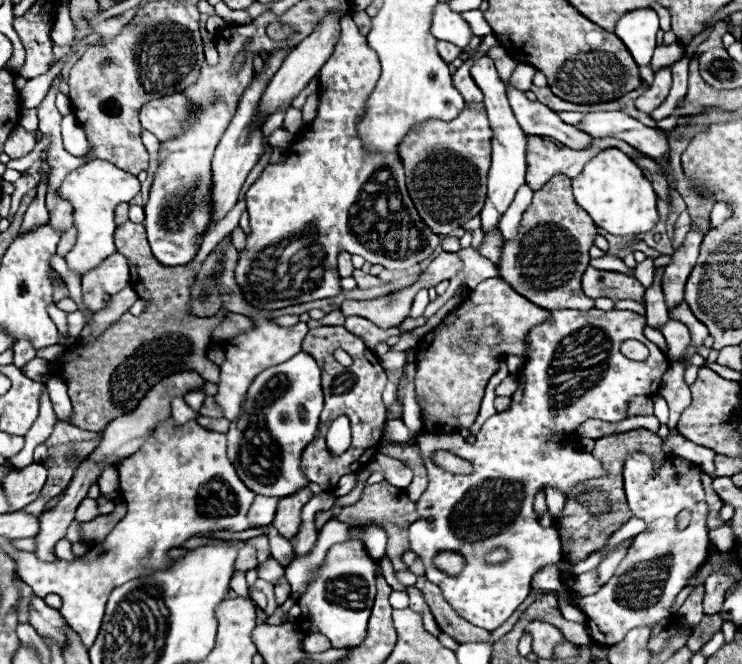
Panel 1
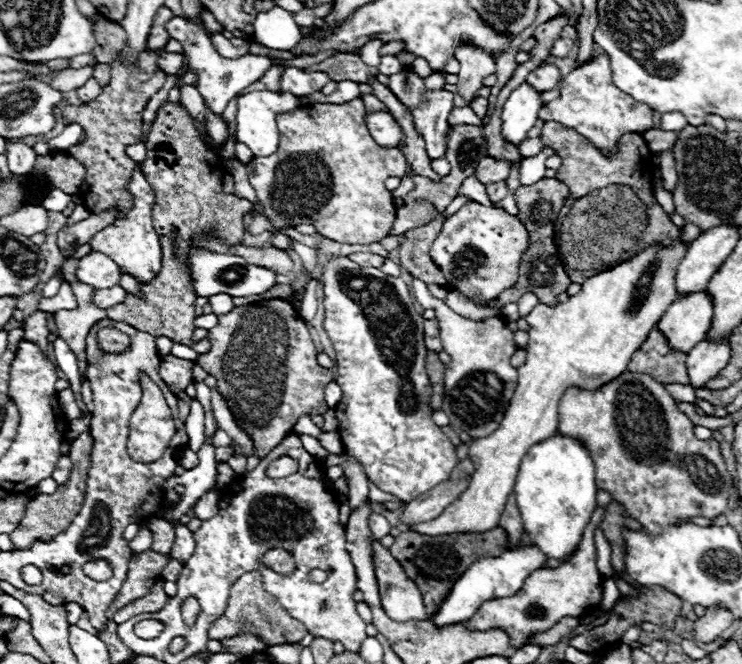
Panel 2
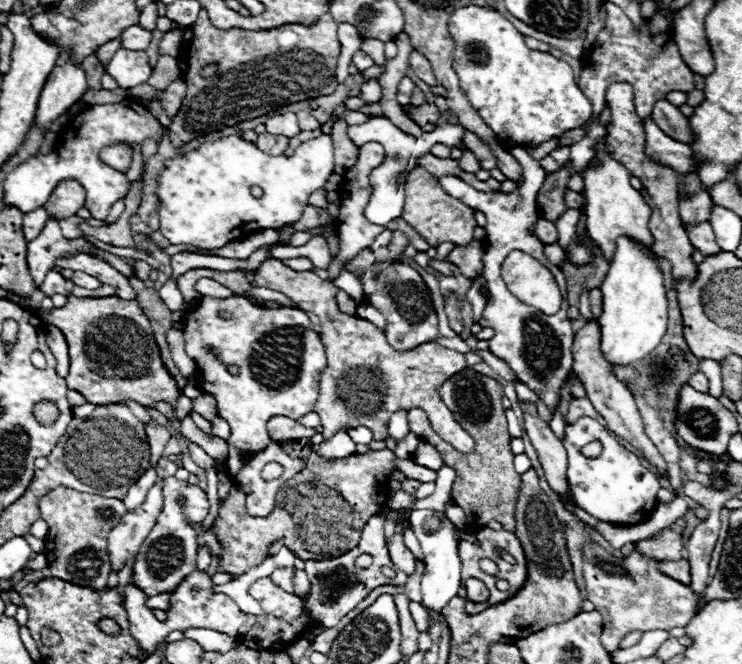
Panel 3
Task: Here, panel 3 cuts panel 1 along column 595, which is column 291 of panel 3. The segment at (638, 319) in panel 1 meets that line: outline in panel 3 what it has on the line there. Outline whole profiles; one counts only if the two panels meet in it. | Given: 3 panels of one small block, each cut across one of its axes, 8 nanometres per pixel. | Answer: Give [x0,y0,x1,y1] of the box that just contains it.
[184,296,326,518]

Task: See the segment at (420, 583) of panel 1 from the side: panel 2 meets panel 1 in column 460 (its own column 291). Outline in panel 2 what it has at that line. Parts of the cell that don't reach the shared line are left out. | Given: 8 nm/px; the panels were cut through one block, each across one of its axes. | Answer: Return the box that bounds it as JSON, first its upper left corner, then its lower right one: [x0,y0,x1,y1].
[208,570,308,646]

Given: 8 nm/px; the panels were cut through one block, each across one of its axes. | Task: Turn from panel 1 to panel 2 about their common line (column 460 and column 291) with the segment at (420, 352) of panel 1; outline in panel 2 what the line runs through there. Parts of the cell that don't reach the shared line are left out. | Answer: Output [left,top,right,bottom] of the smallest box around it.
[196,298,334,456]

